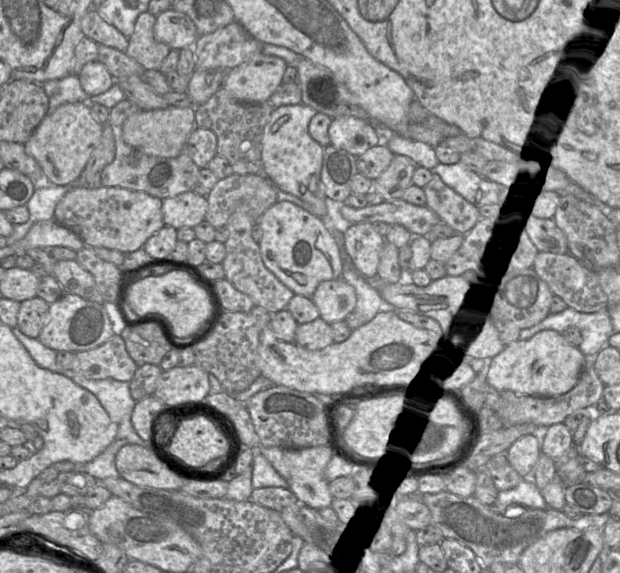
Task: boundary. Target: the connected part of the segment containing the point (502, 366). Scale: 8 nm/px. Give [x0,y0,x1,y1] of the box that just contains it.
[486,330,585,397]

